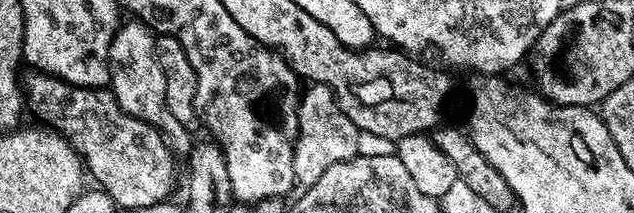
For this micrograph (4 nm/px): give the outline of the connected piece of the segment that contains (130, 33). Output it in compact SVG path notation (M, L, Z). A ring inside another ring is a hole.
M139 21L121 22L116 28L116 36L112 39L110 45L110 53L108 54L108 82L112 95L118 101L118 105L122 105L122 109L126 109L126 113L130 113L134 117L138 117L142 122L150 124L160 130L161 135L168 140L168 146L172 148L177 156L187 156L194 146L194 139L191 139L189 128L182 125L182 121L178 121L178 117L174 117L174 113L170 113L170 105L166 101L166 83L164 74L160 68L160 52L156 49L157 36L147 23Z

